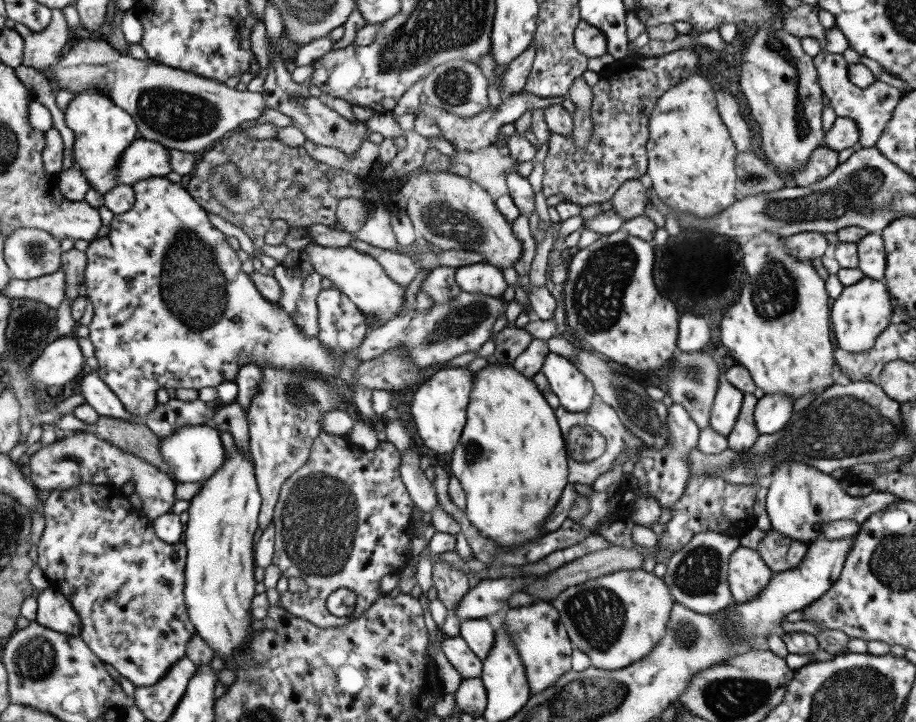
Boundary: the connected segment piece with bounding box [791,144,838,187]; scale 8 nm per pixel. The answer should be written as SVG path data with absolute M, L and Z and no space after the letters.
M821 144L811 151L803 169L795 169L791 173L796 186L806 187L825 178L831 171L837 170L837 165L837 151Z

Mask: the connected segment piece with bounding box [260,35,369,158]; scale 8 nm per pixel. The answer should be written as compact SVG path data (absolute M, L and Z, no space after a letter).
M270 38L265 40L265 50L269 55L269 71L263 79L261 85L261 94L265 98L264 104L266 109L279 111L281 114L289 117L293 126L303 133L304 139L309 140L321 146L333 146L338 148L345 157L350 158L358 156L361 148L361 142L367 138L369 130L363 122L357 121L357 124L351 124L345 118L342 118L332 109L321 104L317 97L309 95L307 90L308 83L295 84L291 80L290 67L284 62L286 49L276 50L270 42Z

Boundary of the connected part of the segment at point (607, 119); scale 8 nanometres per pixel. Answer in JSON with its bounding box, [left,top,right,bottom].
[542,46,697,207]

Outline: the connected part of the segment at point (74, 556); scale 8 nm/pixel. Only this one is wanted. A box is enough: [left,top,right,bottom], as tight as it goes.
[36,484,194,686]

